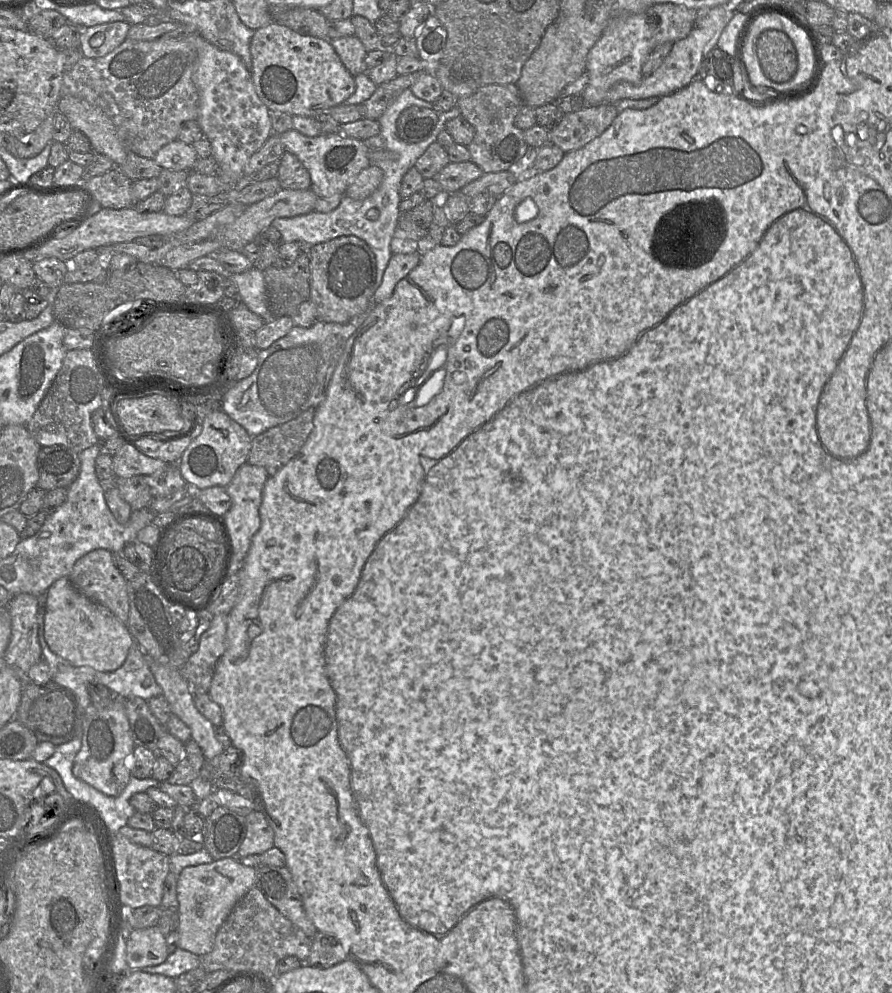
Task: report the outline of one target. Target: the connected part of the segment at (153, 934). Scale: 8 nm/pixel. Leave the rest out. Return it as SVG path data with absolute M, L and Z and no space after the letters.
M157 925L133 929L126 942L126 962L129 969L142 969L156 966L166 961L169 956L165 935Z

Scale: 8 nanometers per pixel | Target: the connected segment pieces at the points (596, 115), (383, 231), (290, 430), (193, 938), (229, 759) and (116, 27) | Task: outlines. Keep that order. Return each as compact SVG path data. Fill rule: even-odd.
M615 104L585 105L575 112L565 114L558 125L549 130L548 143L558 146L564 153L580 149L600 136L617 115Z
M405 89L377 119L380 125L379 134L364 140L364 143L370 150L386 150L395 154L395 160L388 159L373 163L373 165L379 167L383 172L383 179L375 192L362 200L354 200L344 195L338 207L328 213L312 211L300 216L277 218L271 223L280 232L283 242L299 242L303 246L313 246L340 236L353 235L360 238L368 244L375 255L376 290L381 285L385 269L392 256L390 244L395 234L398 218L401 214L399 204L402 200L400 196L402 179L406 172L415 165L416 160L425 152L429 145L437 140L438 134L445 129L446 122L460 115L457 107L447 112L438 112L438 121L431 135L421 142L407 143L398 136L397 120L400 114L411 106L433 109L432 103L417 98L410 89ZM370 209L377 209L379 211L379 216L376 220L367 218L367 212Z
M309 408L295 419L284 424L272 427L262 434L252 438L252 447L247 463L265 468L269 476L275 475L292 458L294 458L314 428L314 414L316 408Z
M238 858L185 867L177 877L178 948L198 956L211 952L219 928L234 906L255 887L255 878L256 869L244 866Z
M230 746L211 760L206 760L199 776L211 782L214 789L226 789L253 800L252 791L240 776L242 752Z
M116 21L83 28L80 45L82 56L99 58L112 52L125 41L130 26L127 21Z

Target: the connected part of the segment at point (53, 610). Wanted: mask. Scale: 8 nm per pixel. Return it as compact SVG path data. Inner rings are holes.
M68 577L56 580L47 590L44 638L50 650L73 666L112 672L125 661L133 639L125 624L106 607L80 594Z

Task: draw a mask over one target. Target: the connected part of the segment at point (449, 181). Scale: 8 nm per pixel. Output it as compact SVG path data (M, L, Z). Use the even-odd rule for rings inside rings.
M472 161L448 163L435 177L445 194L460 191L465 185L478 179L483 170Z

